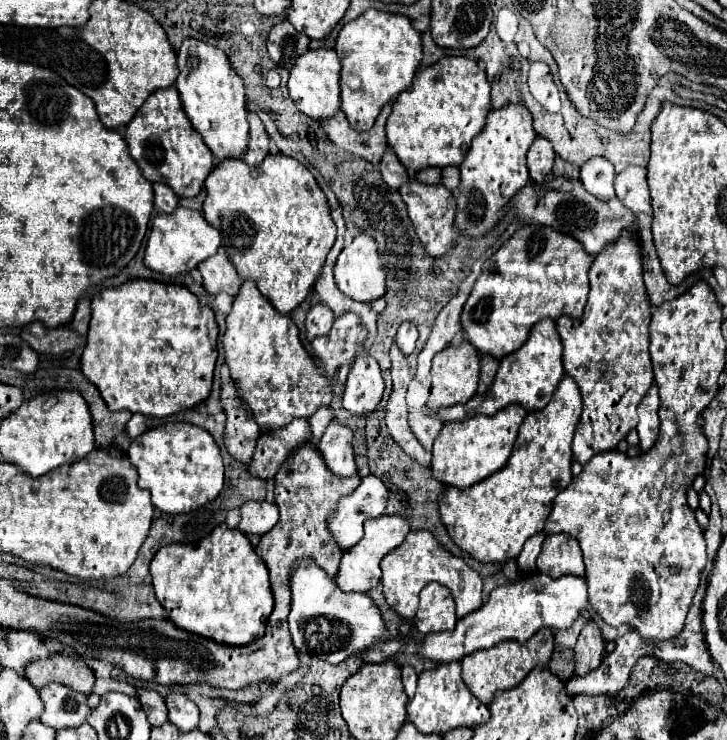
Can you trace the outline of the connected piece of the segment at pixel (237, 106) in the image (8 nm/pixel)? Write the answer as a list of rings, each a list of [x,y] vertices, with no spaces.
[[[185,39],[177,53],[179,77],[175,87],[181,93],[183,109],[193,125],[193,129],[203,137],[205,145],[217,161],[239,159],[249,145],[249,125],[247,125],[247,99],[241,77],[233,71],[227,55],[197,39]]]

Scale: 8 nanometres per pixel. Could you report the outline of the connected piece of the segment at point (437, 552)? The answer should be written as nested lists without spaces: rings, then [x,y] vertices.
[[[411,531],[401,543],[401,547],[385,555],[385,559],[381,561],[381,569],[383,569],[381,583],[383,583],[385,601],[395,613],[399,613],[405,619],[415,617],[417,605],[419,605],[419,591],[427,583],[433,583],[433,581],[445,587],[451,587],[451,591],[459,589],[459,617],[465,617],[483,605],[481,601],[483,583],[481,583],[479,573],[471,569],[463,559],[441,549],[429,531]]]

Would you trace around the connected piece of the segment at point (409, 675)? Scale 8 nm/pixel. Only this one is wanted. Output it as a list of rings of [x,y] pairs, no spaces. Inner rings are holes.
[[[405,665],[401,667],[403,669],[403,687],[405,687],[405,693],[409,695],[409,699],[415,695],[415,687],[417,687],[417,673],[413,667]]]

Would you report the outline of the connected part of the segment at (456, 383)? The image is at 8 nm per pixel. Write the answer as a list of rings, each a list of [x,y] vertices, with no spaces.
[[[463,341],[459,347],[453,347],[453,345],[445,347],[433,359],[431,395],[427,399],[427,407],[437,411],[437,409],[453,407],[457,403],[467,403],[477,391],[477,381],[479,381],[479,353],[477,353],[477,349],[469,341]]]

